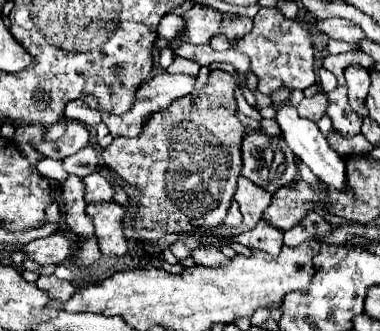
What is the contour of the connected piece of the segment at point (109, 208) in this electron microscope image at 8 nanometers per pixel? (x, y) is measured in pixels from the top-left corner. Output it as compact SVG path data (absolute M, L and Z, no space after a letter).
M102 202L86 206L86 212L94 222L100 252L104 256L124 256L128 250L128 240L124 238L124 208L116 202Z

